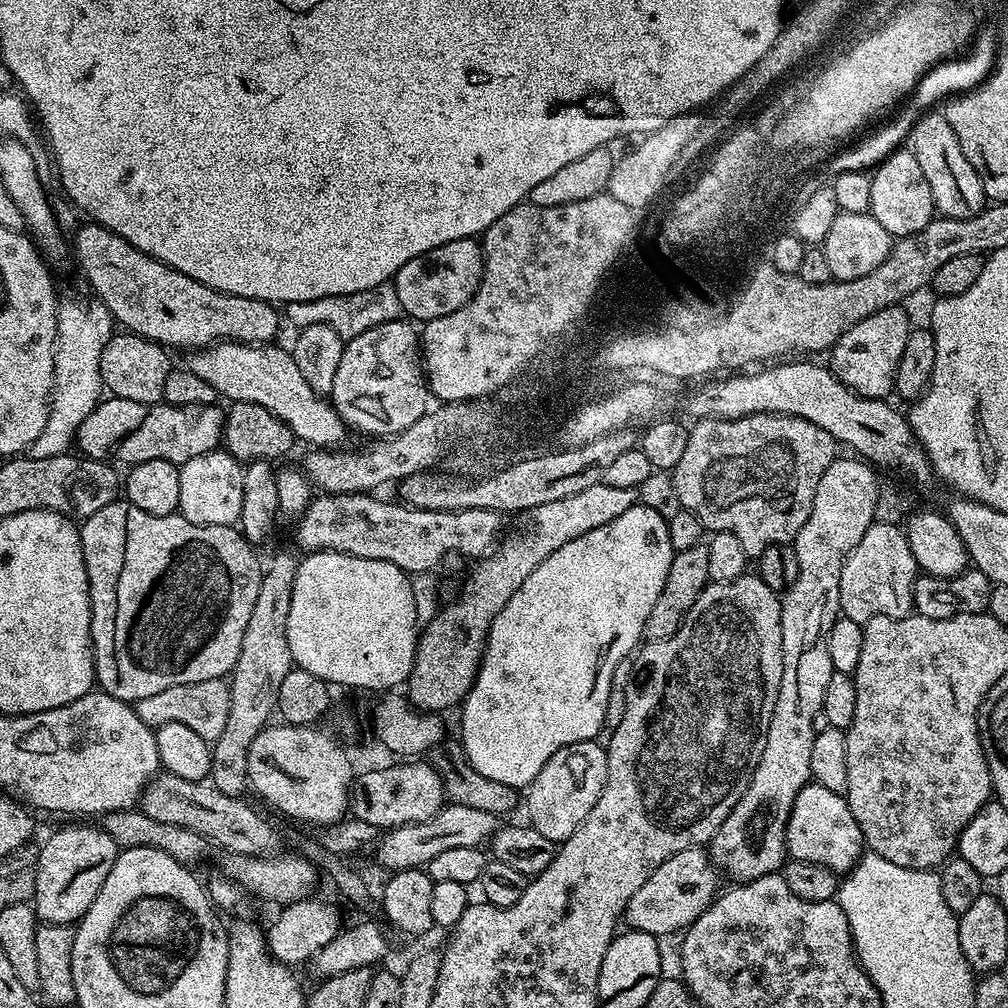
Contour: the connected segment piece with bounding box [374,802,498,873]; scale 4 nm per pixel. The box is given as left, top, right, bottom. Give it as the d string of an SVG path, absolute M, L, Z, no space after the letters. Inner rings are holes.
M451 802L434 814L434 818L426 818L426 822L403 824L400 828L389 828L379 837L375 845L376 860L389 873L401 872L403 868L424 868L438 854L446 850L455 850L457 846L480 848L491 841L498 827L498 817L486 814L486 810L474 810L470 806L462 806Z

